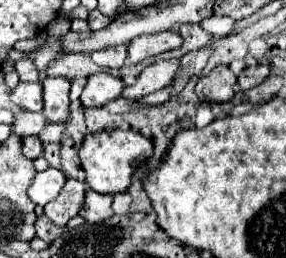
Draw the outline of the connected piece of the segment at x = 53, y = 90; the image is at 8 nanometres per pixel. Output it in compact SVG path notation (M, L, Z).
M46 77L44 87L44 117L48 123L66 123L70 105L70 81L64 77Z

